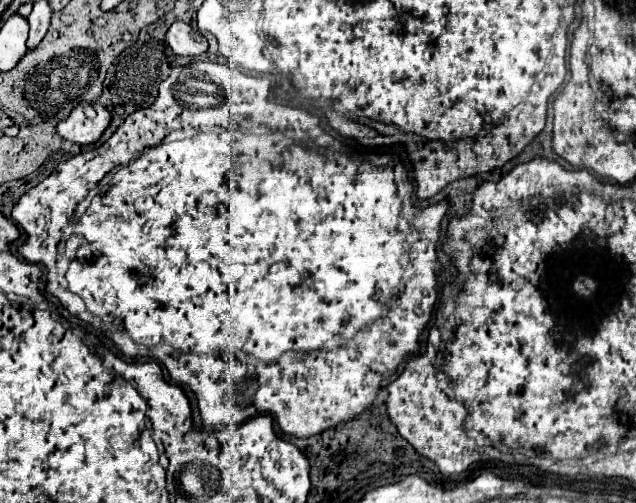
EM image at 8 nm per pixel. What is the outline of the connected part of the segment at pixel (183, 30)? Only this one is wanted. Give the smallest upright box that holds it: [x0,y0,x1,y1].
[166,20,208,56]

